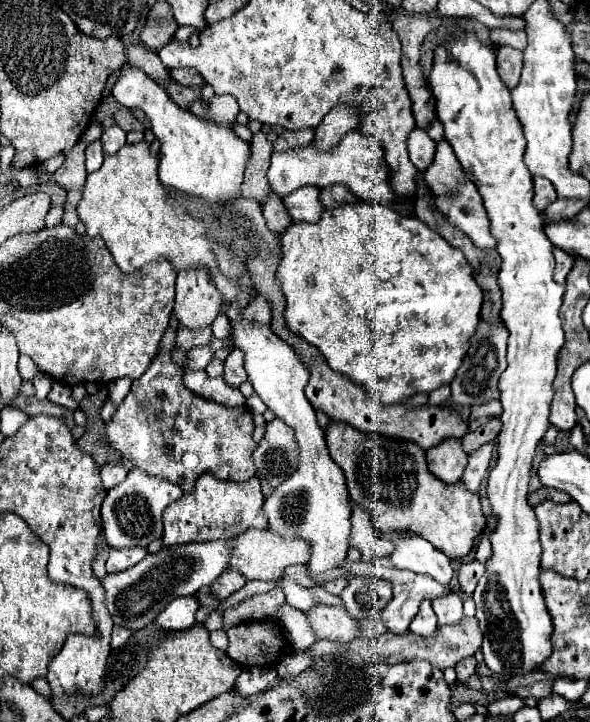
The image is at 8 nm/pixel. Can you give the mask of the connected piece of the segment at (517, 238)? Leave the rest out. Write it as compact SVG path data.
M471 32L457 36L455 40L441 44L435 50L435 62L431 70L431 90L437 100L437 116L445 126L445 140L451 144L457 160L461 162L465 174L479 186L483 196L485 210L491 220L491 234L497 240L497 252L501 256L499 268L499 286L503 290L503 308L501 318L509 330L509 348L507 348L507 370L501 376L501 404L503 404L503 428L497 438L499 460L489 474L489 502L497 516L497 528L491 534L493 556L487 562L487 572L479 580L473 600L477 604L477 620L483 630L483 656L489 670L505 676L529 674L551 654L549 634L553 630L549 612L545 610L545 600L541 598L541 588L537 574L541 570L539 556L539 534L537 518L533 508L527 502L529 470L535 456L535 448L543 434L549 428L549 402L553 400L551 382L557 370L557 352L563 346L563 326L559 318L561 298L565 288L553 282L553 244L543 230L543 218L533 206L533 176L529 174L523 156L525 156L525 136L519 124L519 118L511 104L509 88L501 82L495 68L495 54L491 48L481 44Z

